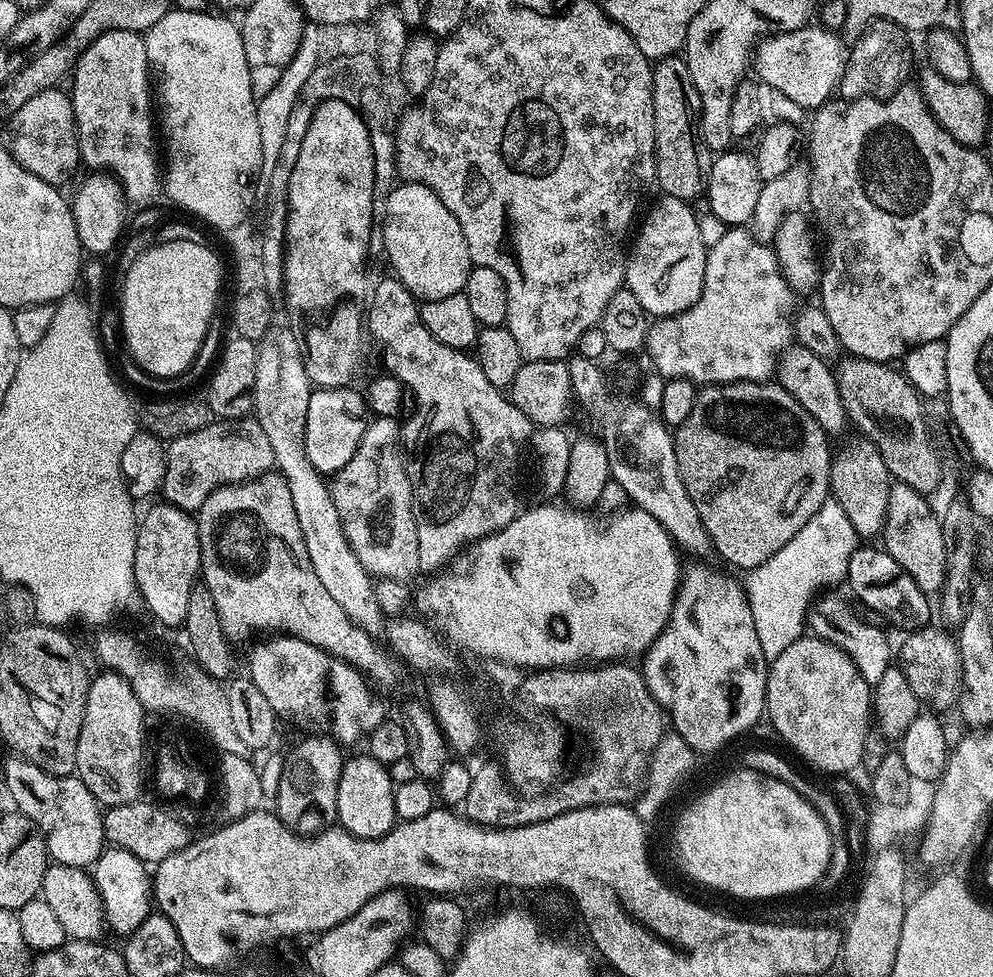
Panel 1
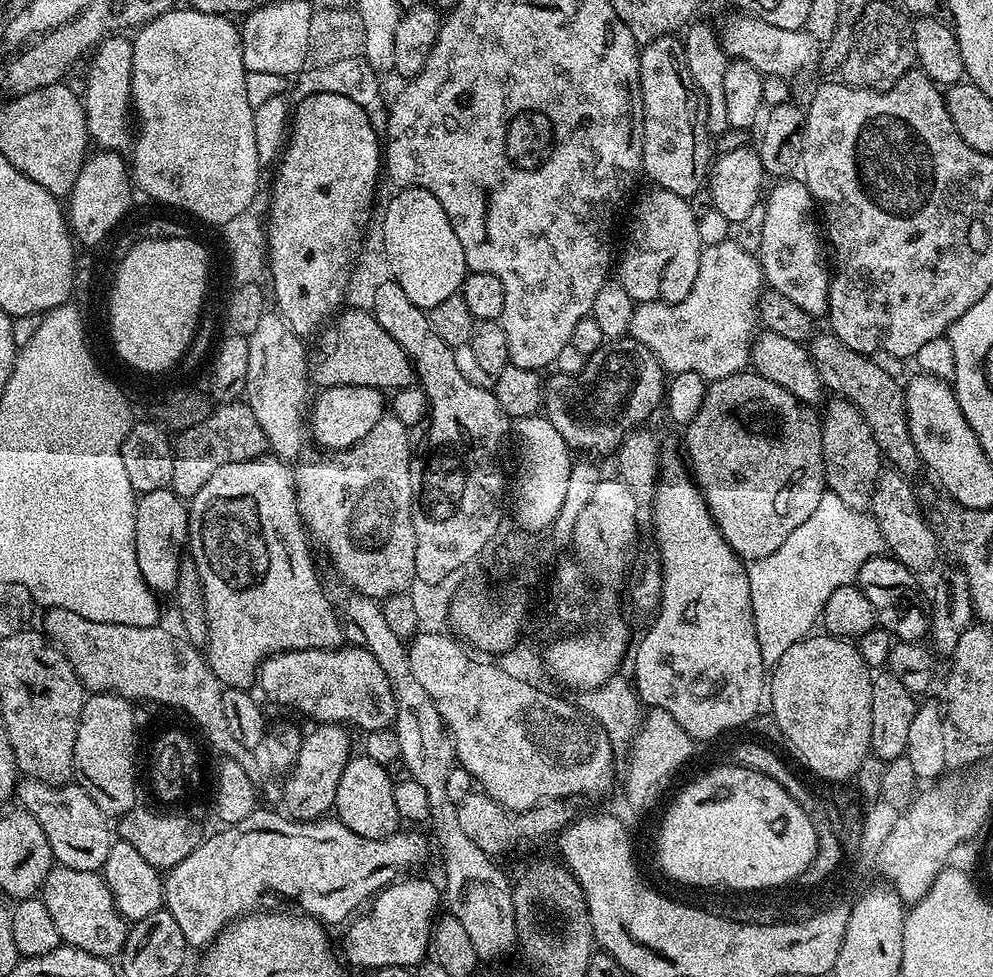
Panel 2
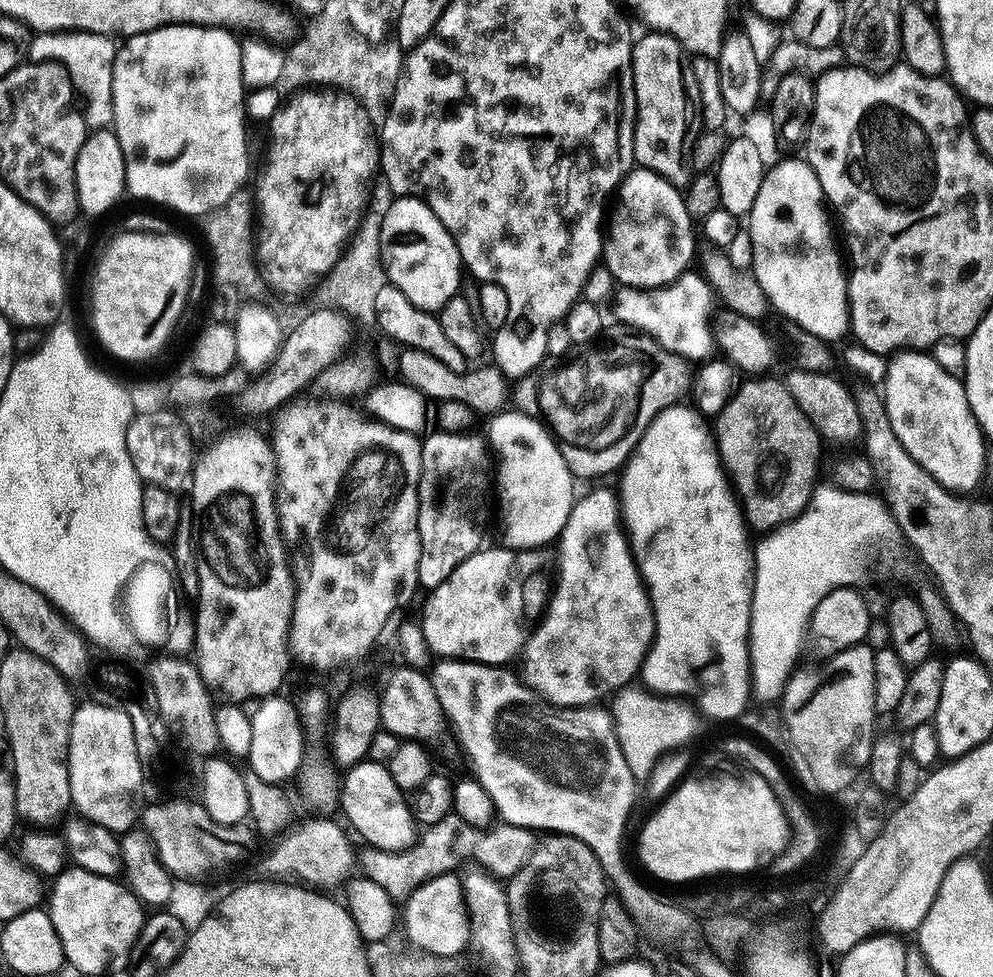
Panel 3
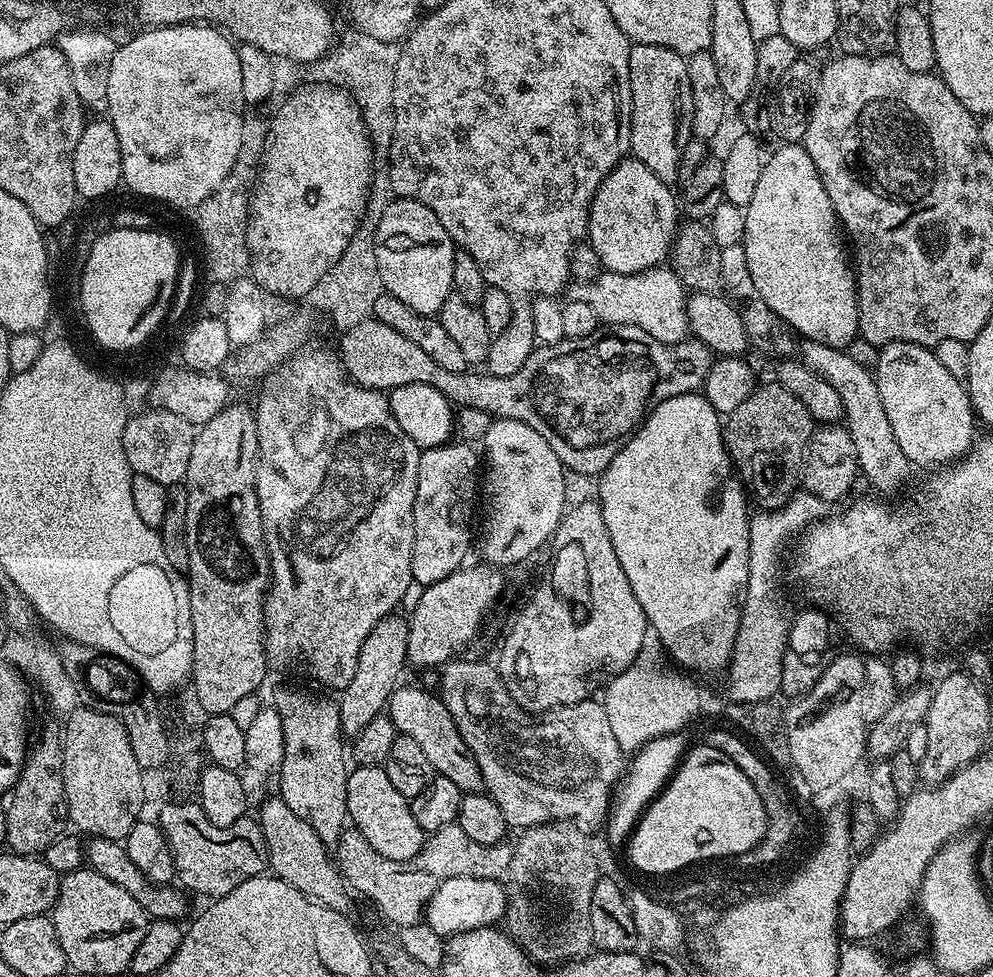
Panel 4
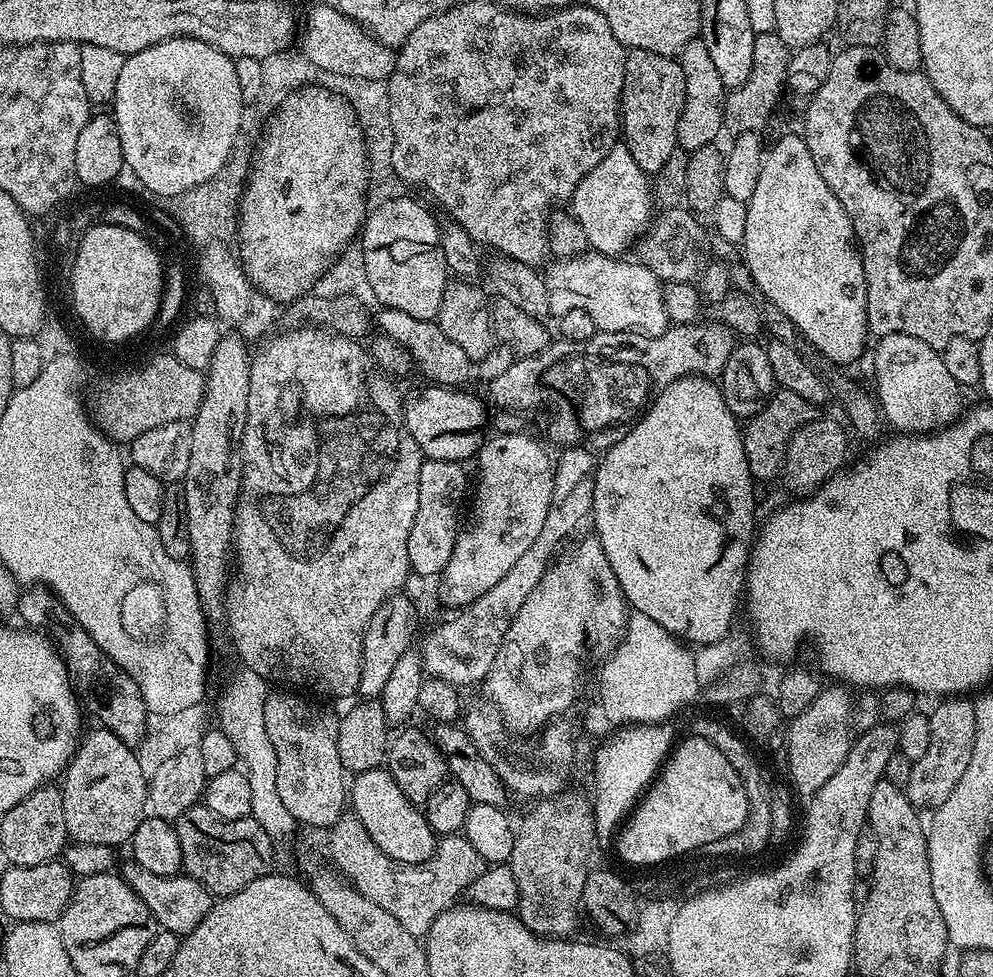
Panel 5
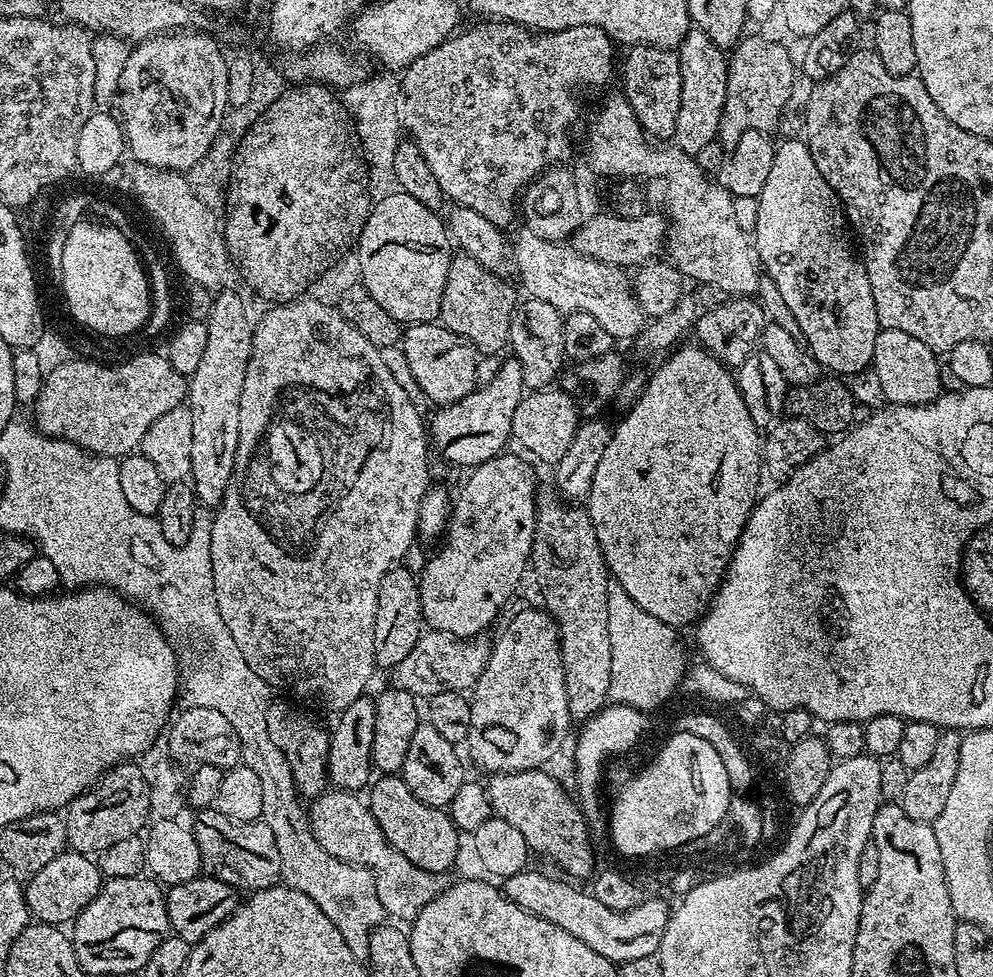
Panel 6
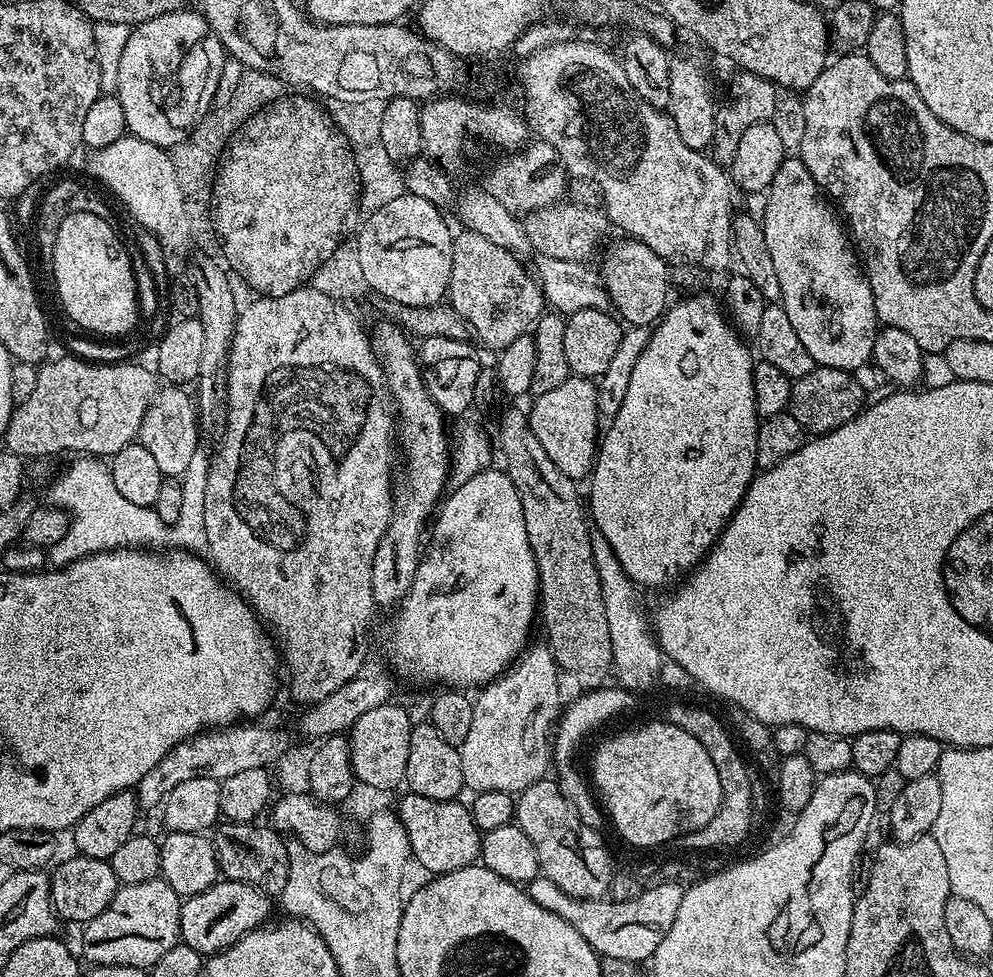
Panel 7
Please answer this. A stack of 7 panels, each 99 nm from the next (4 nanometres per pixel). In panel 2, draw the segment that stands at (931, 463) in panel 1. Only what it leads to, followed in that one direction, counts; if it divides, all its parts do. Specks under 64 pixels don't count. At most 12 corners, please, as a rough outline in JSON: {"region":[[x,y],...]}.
{"region":[[831,330],[806,349],[825,389],[866,418],[883,459],[921,471],[902,384]]}

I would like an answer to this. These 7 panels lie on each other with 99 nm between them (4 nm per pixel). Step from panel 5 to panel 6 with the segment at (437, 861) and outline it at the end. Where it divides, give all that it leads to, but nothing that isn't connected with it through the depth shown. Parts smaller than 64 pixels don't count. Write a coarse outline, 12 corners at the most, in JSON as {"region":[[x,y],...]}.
{"region":[[325,790],[306,824],[315,847],[374,870],[385,913],[411,922],[449,877],[389,844],[356,792]]}

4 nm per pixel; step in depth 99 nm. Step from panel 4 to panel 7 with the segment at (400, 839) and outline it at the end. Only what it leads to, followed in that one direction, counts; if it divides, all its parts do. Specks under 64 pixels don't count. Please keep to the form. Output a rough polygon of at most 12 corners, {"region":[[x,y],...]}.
{"region":[[404,794],[398,815],[428,874],[480,860],[460,802]]}

